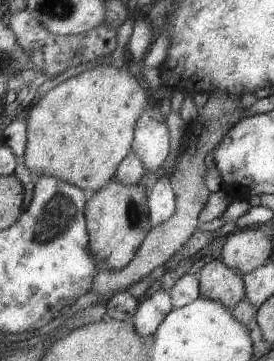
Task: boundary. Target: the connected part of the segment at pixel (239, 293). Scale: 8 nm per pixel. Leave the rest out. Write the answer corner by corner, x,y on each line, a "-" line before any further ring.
222,259
207,263
201,273
201,296
214,301
221,301
227,309
235,307
246,299
247,289
244,276
235,269
231,269

